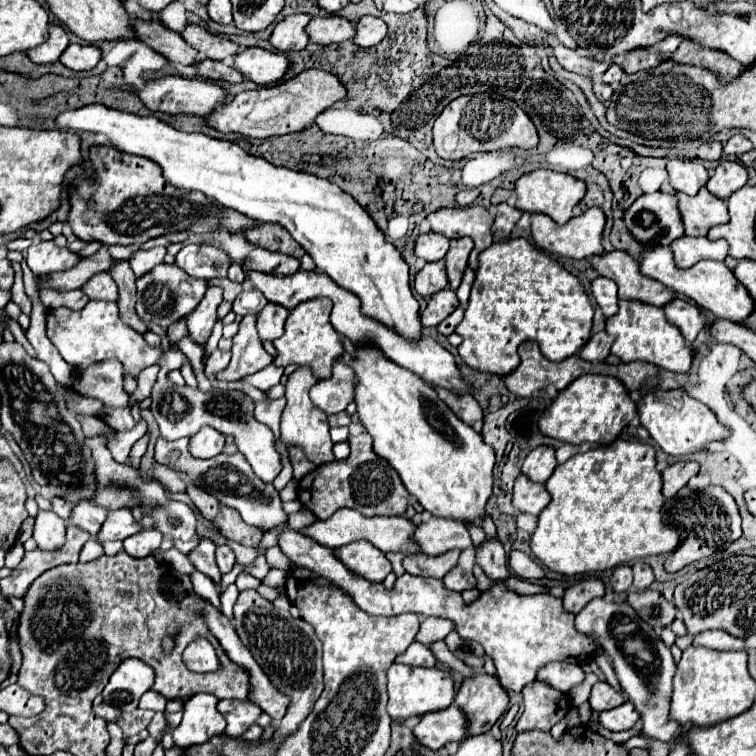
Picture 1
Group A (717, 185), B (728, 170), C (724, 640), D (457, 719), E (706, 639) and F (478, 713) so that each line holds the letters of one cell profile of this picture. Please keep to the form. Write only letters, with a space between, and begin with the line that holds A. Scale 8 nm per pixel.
A B
C E
D
F

